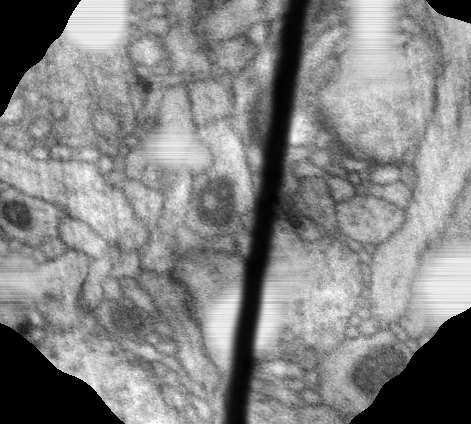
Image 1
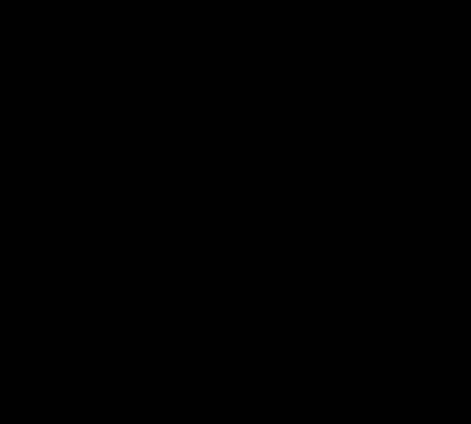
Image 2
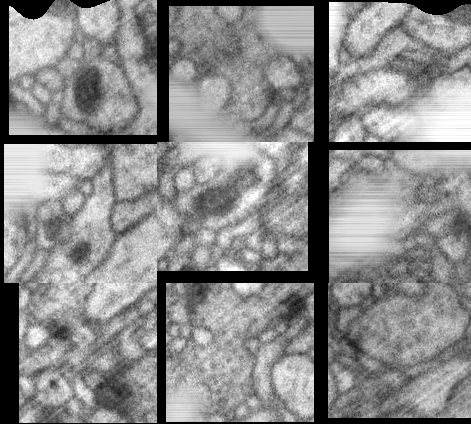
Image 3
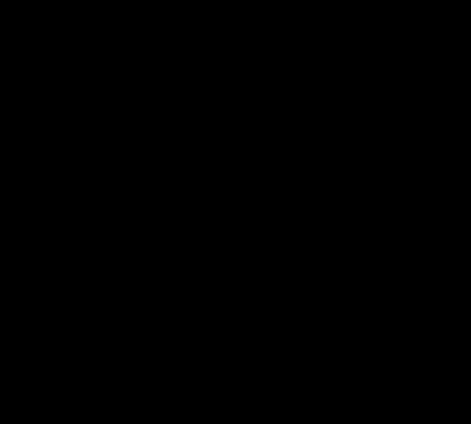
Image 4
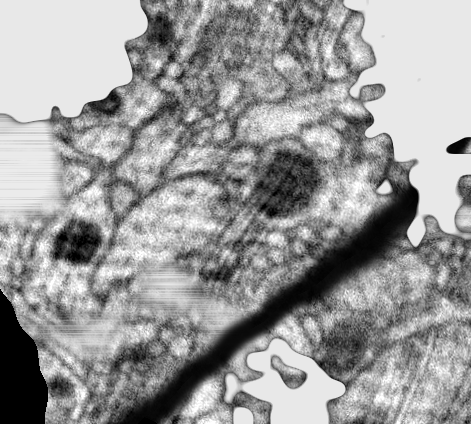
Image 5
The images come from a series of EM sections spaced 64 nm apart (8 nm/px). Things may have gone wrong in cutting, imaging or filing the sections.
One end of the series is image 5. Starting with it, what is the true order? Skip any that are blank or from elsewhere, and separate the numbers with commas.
5, 3, 1

